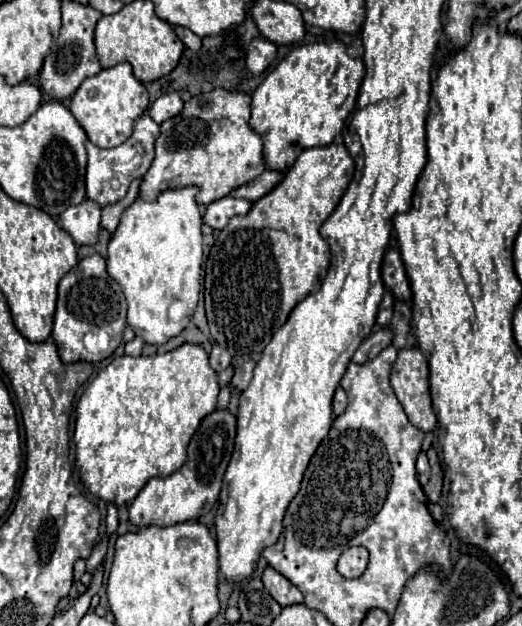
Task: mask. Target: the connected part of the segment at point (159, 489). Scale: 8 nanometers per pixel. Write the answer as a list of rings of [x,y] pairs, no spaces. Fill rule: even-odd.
[[[228,410],[208,414],[188,446],[186,464],[168,478],[152,478],[138,496],[130,502],[130,524],[138,526],[174,526],[188,520],[198,520],[208,514],[218,500],[222,478],[232,456],[236,436],[236,418]]]

